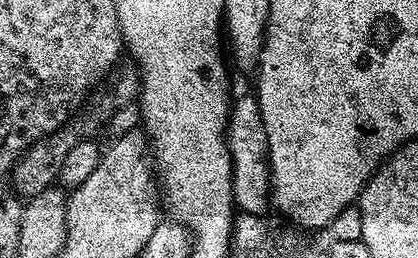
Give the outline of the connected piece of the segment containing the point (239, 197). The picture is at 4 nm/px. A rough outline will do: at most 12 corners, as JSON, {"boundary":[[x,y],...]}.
{"boundary":[[257,96],[233,102],[226,123],[235,206],[272,205],[268,131]]}

